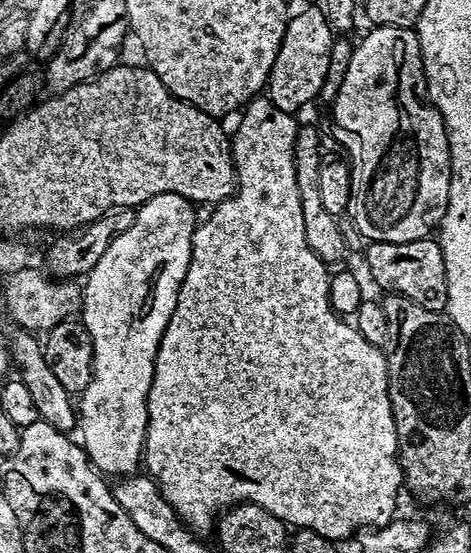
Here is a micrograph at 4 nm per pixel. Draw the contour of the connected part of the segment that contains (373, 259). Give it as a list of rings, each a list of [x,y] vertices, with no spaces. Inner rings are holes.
[[[429,236],[410,240],[409,242],[374,242],[368,245],[368,274],[381,286],[384,292],[401,294],[414,300],[414,304],[424,302],[440,302],[447,307],[448,293],[446,292],[446,268],[442,268],[444,260],[442,248],[435,237]],[[394,248],[394,250],[390,250]]]

